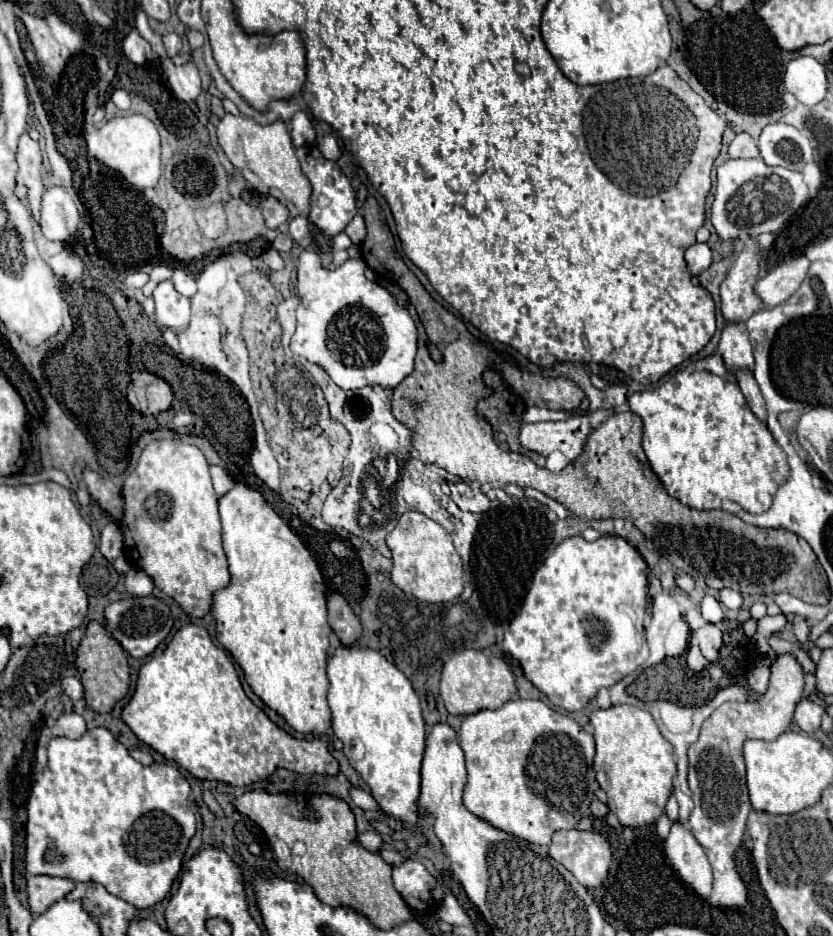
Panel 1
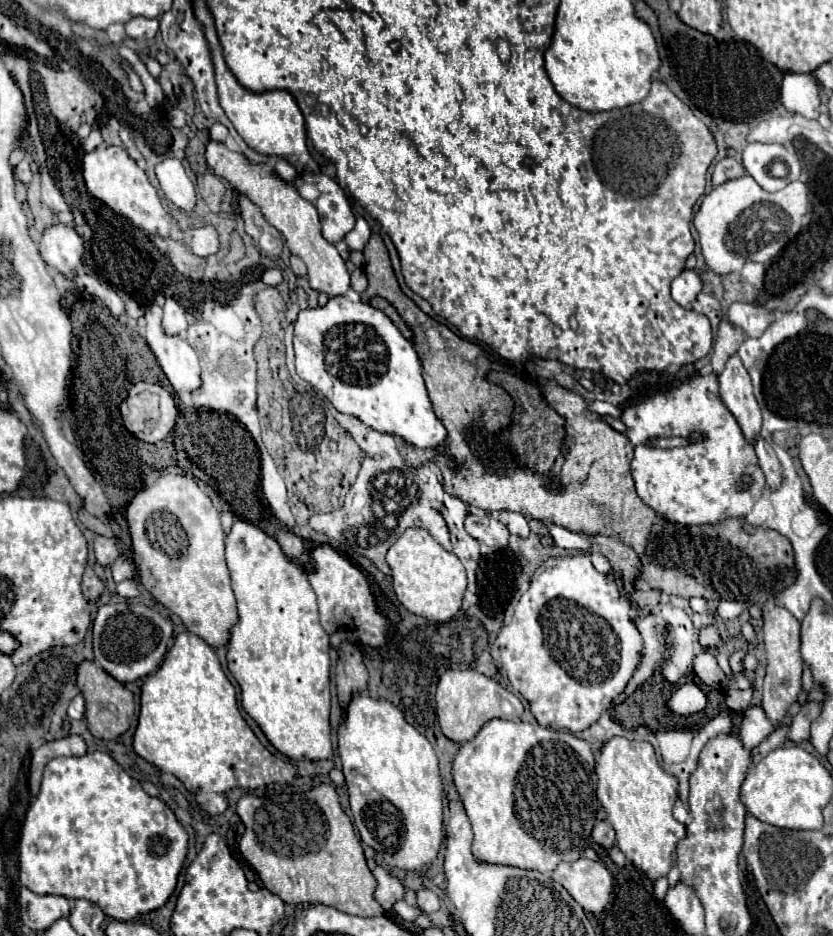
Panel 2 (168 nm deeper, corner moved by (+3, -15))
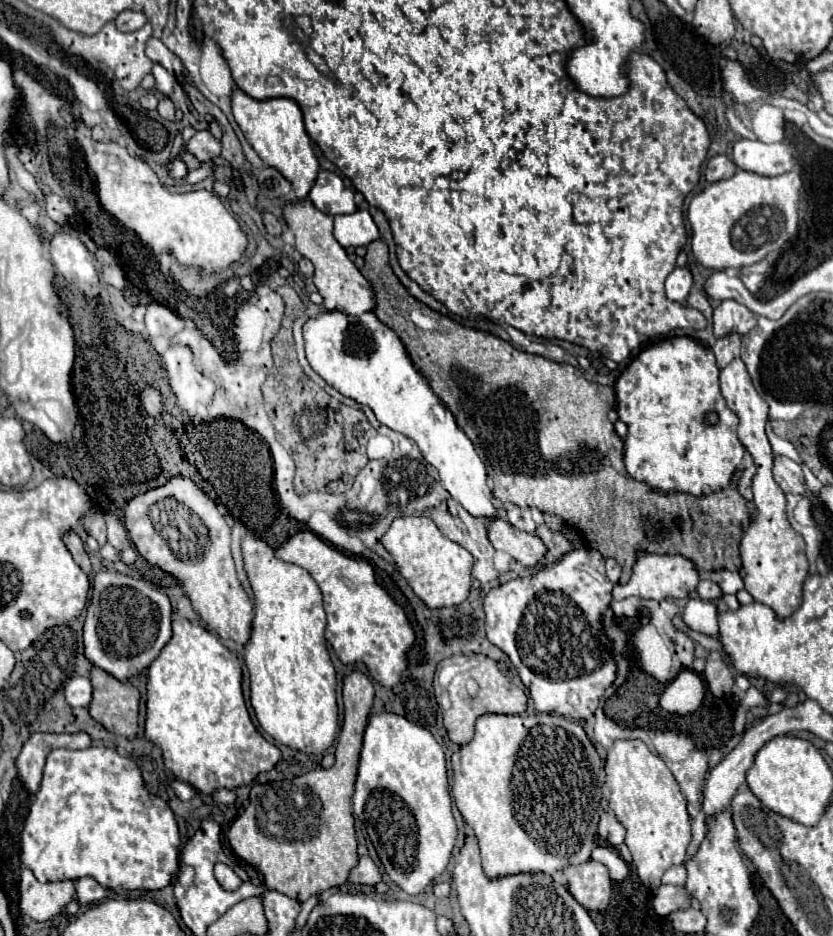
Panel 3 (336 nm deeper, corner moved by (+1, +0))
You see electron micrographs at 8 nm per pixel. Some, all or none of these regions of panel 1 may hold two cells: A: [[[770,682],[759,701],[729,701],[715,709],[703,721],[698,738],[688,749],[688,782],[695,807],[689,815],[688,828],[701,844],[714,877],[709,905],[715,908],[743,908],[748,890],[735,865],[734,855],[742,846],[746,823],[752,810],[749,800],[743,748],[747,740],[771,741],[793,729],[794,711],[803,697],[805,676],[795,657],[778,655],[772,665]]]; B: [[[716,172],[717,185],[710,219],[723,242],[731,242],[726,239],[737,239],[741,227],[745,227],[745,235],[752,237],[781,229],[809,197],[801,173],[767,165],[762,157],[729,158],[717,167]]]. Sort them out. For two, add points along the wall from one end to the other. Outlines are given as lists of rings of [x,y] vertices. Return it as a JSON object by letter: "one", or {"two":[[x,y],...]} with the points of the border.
{"A":"one","B":"one"}

